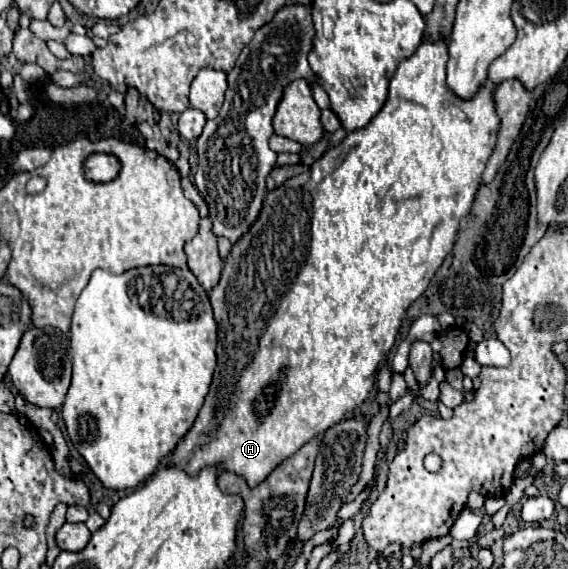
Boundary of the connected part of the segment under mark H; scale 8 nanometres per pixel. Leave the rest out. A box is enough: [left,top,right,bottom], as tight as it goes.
[171,38,501,486]

